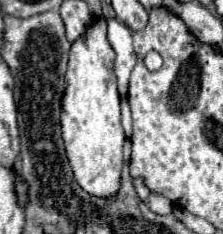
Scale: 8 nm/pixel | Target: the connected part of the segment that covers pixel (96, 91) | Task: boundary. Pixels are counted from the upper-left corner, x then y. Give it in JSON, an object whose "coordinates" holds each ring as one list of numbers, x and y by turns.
{"coordinates":[[96,20,86,30,86,38,80,38,70,48,70,62,66,72,66,92,62,96,62,138,68,162,72,166,74,178,82,190,92,196,102,196,106,200,114,200,120,188,120,174,122,174,122,144,124,144,124,130,120,124,120,96,116,90,116,76,114,76,114,50,106,40,106,20]]}

